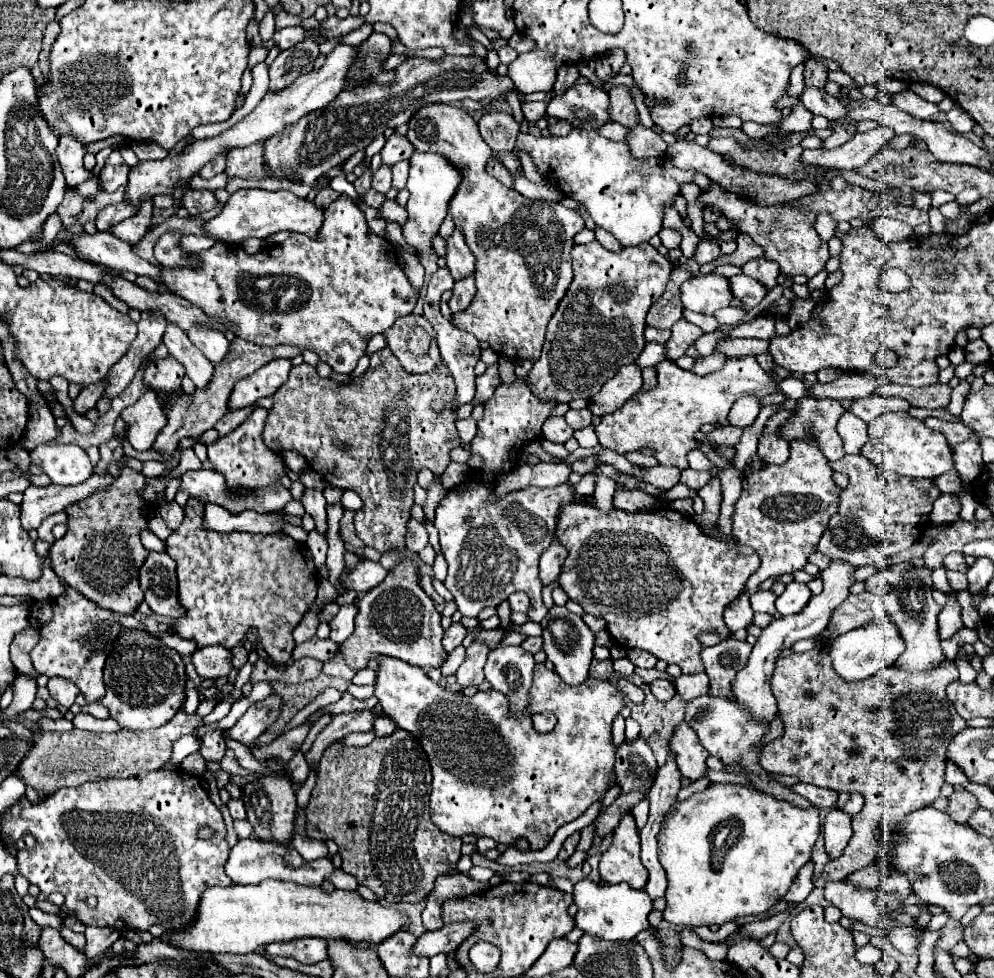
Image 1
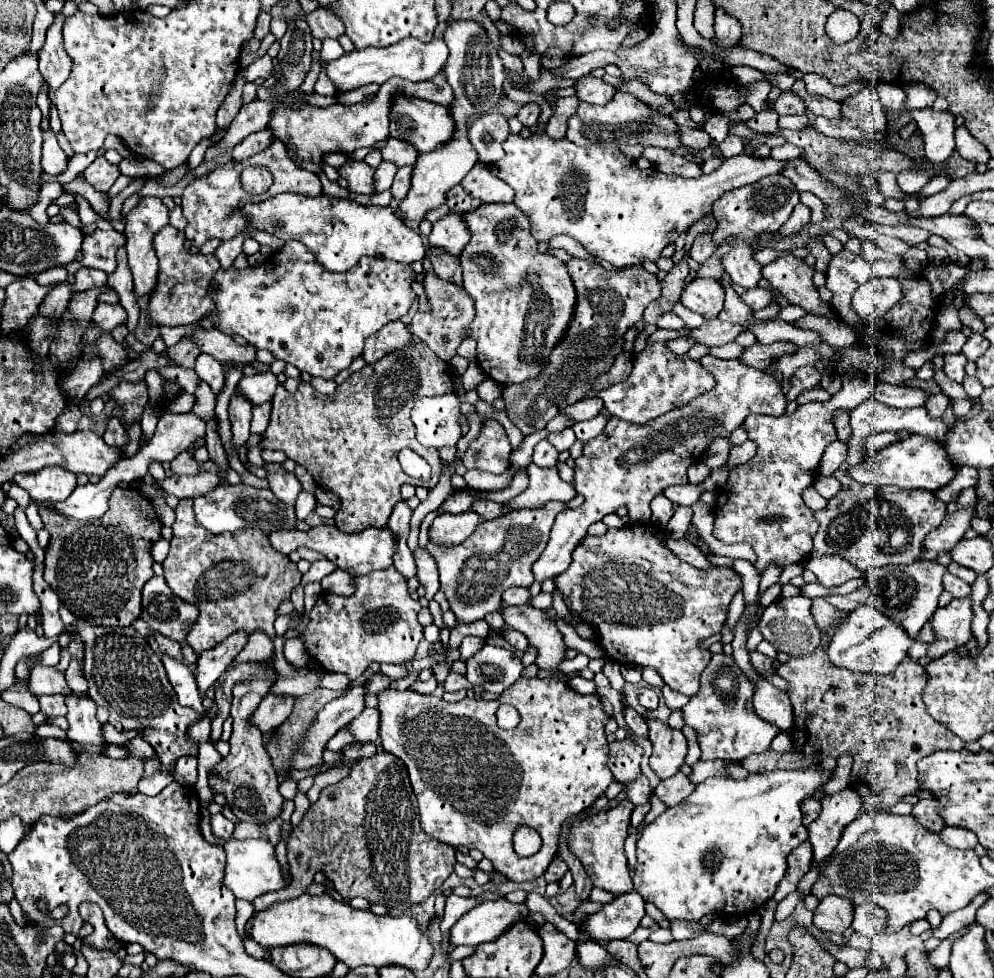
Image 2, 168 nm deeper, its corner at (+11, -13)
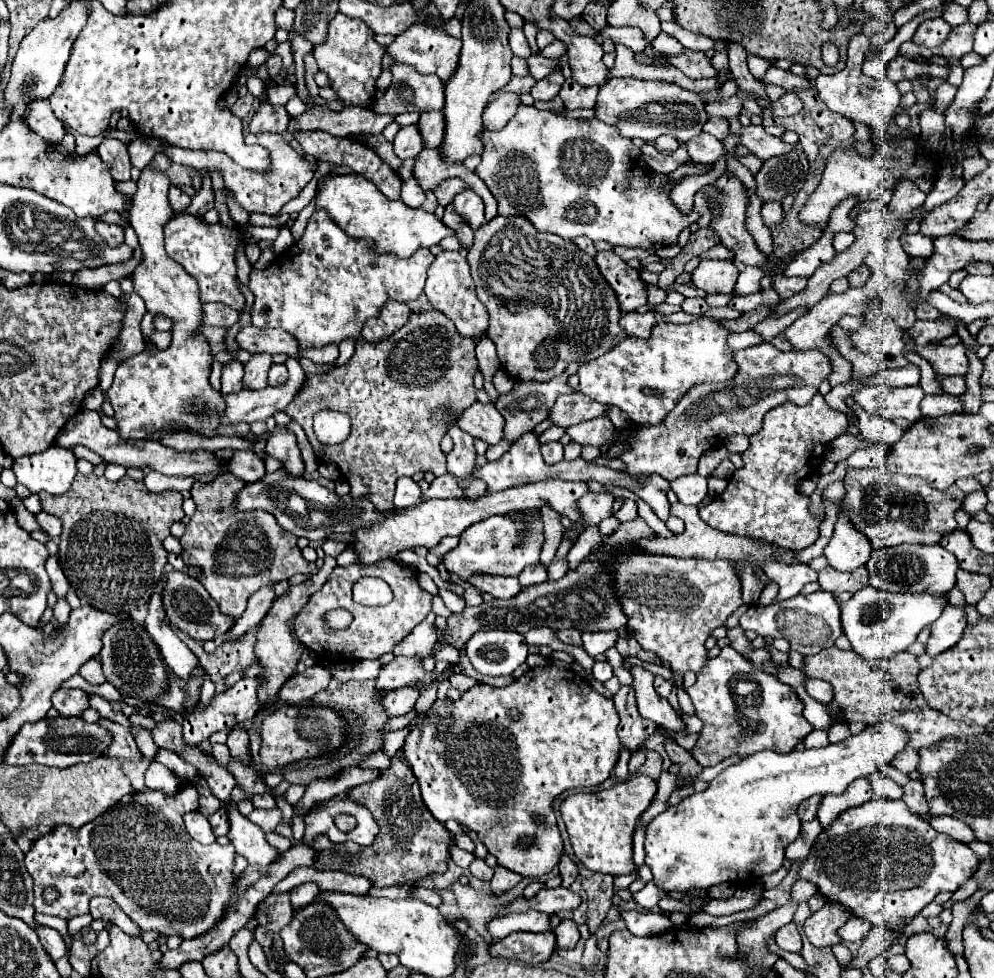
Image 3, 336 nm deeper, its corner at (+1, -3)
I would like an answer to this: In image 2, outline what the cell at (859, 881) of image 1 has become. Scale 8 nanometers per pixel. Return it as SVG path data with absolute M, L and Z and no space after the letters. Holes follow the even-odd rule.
M827 895L815 909L813 925L821 931L843 933L853 921L853 901L839 895Z

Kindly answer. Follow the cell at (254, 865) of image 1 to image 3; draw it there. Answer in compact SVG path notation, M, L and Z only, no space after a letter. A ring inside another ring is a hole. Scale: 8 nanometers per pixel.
M235 805L227 807L227 819L229 819L229 841L235 847L237 855L243 855L249 863L257 865L269 865L279 855L267 841L265 833L259 825L251 823L247 817L243 817Z

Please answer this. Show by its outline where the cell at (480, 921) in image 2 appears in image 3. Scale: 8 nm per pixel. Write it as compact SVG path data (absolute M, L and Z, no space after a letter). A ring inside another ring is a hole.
M567 887L541 889L535 899L531 899L531 901L519 899L513 905L509 905L507 909L503 909L503 915L513 913L513 911L523 911L523 909L537 909L537 911L543 911L543 913L557 913L557 911L563 911L563 909L573 911L579 905L581 905L579 893L573 893Z

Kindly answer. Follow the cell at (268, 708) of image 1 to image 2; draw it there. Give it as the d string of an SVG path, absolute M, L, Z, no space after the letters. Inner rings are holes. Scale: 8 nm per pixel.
M269 693L259 703L257 711L249 717L249 725L259 727L259 731L265 735L289 717L289 713L293 709L291 705L293 705L293 697L289 697L289 695L271 695Z

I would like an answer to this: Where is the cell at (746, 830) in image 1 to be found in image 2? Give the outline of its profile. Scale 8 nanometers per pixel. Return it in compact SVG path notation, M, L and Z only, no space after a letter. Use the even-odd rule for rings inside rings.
M809 767L809 769L803 769L803 771L771 771L771 773L761 773L761 775L749 775L743 781L737 781L737 779L731 779L731 777L709 777L709 779L705 779L703 783L699 783L695 787L695 791L685 801L681 801L675 807L669 807L663 815L659 815L653 823L649 823L645 827L645 831L641 833L641 839L637 841L637 867L635 867L635 873L633 873L635 891L645 901L655 903L663 911L663 915L665 915L665 919L669 923L673 923L673 921L697 923L701 917L705 917L709 913L715 915L715 917L723 917L723 915L743 917L747 913L759 911L773 897L773 893L777 891L777 885L785 877L785 873L787 873L787 855L795 847L799 847L801 843L805 843L807 837L809 837L807 835L807 827L801 823L799 803L805 797L813 797L813 793L817 789L821 789L821 785L825 781L829 781L829 777L831 777L831 773L823 773L819 767Z

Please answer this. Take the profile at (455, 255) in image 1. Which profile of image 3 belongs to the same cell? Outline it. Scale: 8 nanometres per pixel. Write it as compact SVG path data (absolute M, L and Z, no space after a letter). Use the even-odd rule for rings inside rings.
M471 187L463 189L461 193L457 193L453 203L455 203L455 211L459 215L463 215L463 219L467 219L467 223L471 223L473 231L479 229L485 223L483 201L481 201L481 197Z

